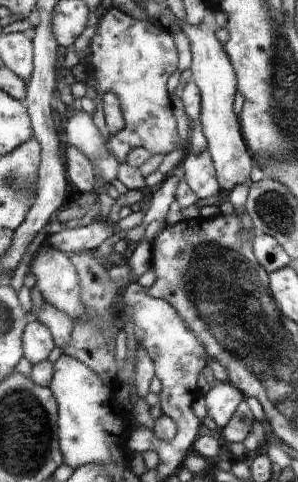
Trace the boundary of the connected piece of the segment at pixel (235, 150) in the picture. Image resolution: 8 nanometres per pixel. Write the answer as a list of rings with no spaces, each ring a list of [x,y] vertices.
[[[212,18],[200,23],[200,25],[188,25],[188,29],[182,31],[190,40],[192,54],[191,80],[200,89],[200,125],[202,133],[206,137],[208,153],[212,158],[216,180],[226,195],[236,185],[242,185],[250,179],[250,171],[255,166],[254,157],[249,153],[242,135],[239,118],[234,113],[234,95],[238,91],[236,87],[236,71],[224,51],[224,45],[220,43],[216,35],[217,27]]]

